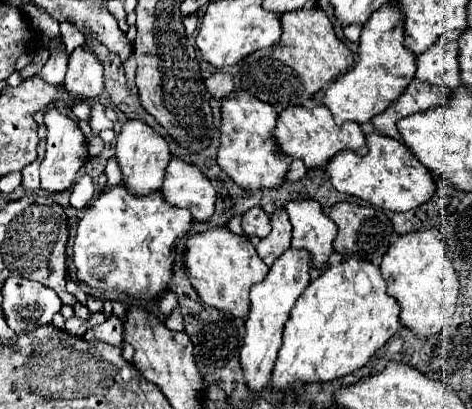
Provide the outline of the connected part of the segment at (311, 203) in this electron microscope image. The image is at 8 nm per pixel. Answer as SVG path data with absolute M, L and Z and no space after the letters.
M291 199L287 201L285 209L293 225L291 245L305 247L311 253L313 267L323 269L333 251L337 225L315 199Z

